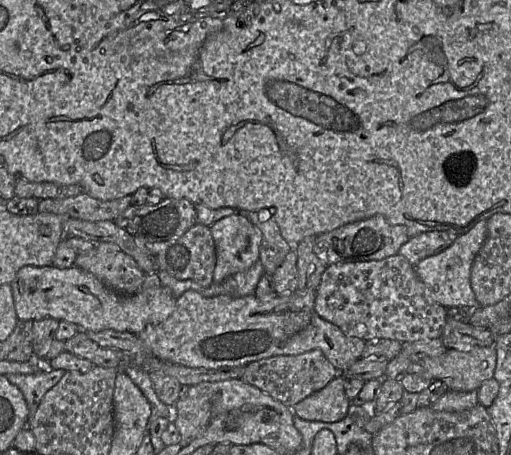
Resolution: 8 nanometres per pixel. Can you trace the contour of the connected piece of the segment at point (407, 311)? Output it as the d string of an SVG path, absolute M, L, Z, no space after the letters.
M400 254L378 261L328 265L316 291L314 308L322 319L337 326L347 336L360 338L365 342L375 338L393 339L404 345L440 338L449 317L449 310L433 299L414 267Z

